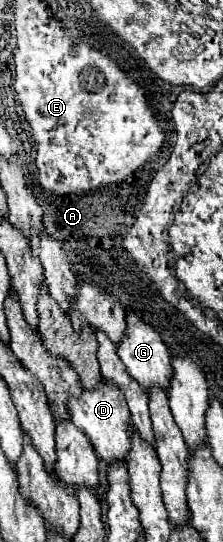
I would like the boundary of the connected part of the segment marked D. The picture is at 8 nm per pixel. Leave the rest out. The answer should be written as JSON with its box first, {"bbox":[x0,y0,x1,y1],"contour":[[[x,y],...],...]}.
{"bbox":[69,382,129,464],"contour":[[[101,382],[93,390],[85,390],[81,396],[71,396],[69,398],[69,414],[73,424],[85,432],[97,452],[99,458],[103,458],[107,464],[113,460],[123,460],[127,450],[129,450],[129,438],[127,438],[127,426],[129,426],[129,410],[125,404],[125,396],[121,396],[121,390],[115,384]]]}

